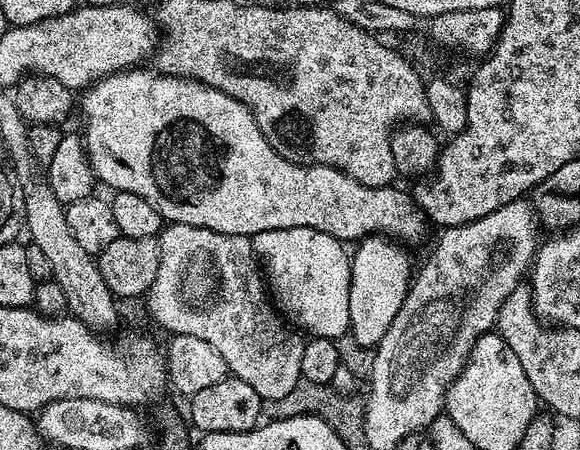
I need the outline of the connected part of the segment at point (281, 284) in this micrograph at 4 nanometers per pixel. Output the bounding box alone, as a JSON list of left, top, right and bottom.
[250,228,352,341]

